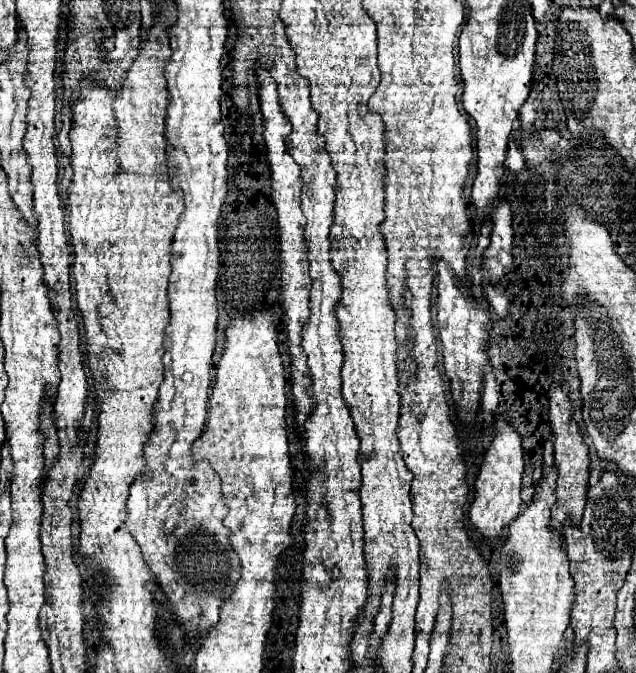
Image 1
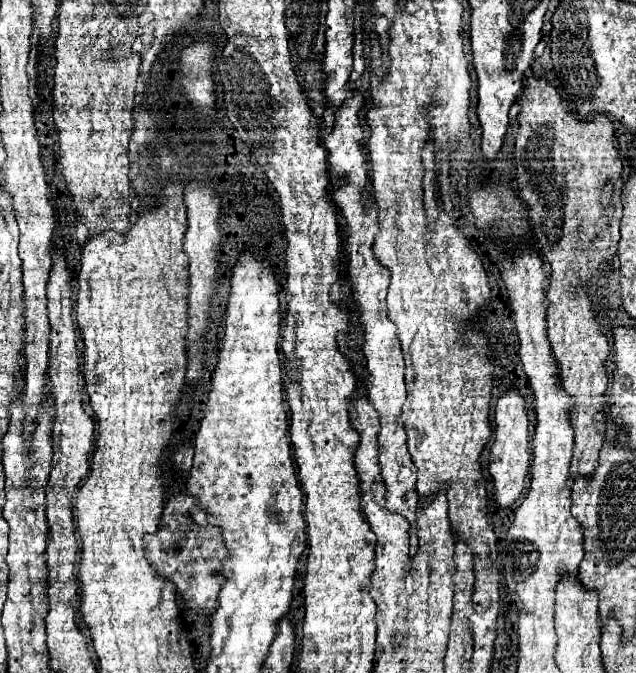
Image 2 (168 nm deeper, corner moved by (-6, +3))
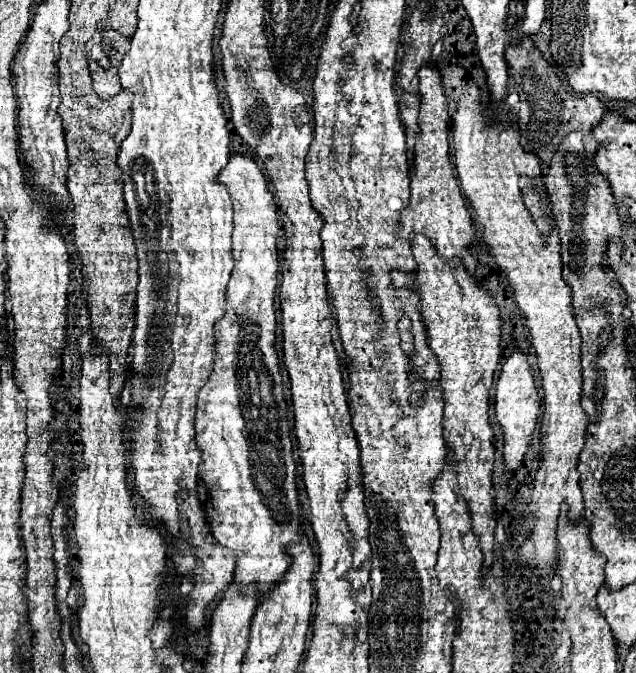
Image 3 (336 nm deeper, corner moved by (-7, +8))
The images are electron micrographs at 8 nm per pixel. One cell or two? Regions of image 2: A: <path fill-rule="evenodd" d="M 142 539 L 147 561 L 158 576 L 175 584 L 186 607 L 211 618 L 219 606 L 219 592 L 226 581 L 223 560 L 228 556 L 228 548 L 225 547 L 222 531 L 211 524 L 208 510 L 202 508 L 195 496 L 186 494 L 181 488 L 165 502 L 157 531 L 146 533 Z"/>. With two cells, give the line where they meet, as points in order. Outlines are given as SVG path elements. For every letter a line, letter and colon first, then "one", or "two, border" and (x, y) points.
A: one

